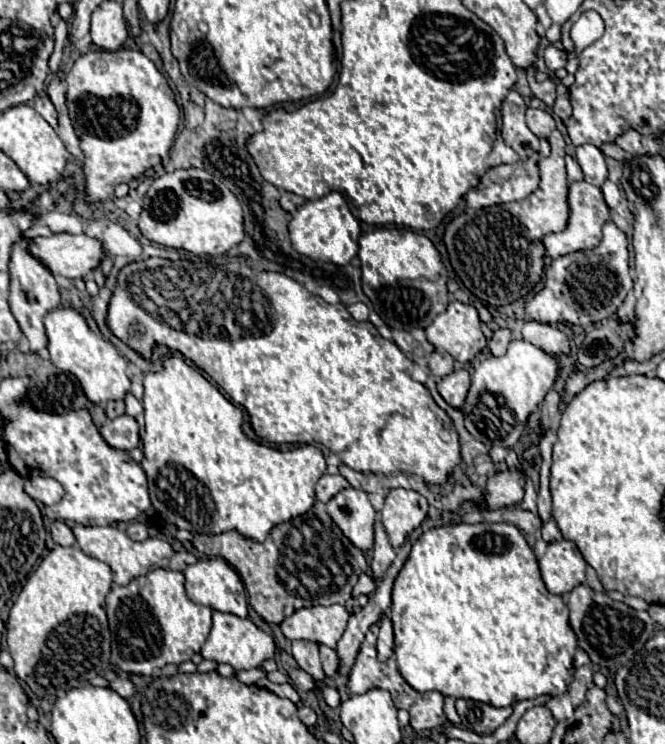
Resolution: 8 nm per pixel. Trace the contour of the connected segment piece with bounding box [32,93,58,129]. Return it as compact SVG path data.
M38 93L36 99L34 99L34 105L32 105L54 129L58 129L58 113L50 101L50 97L46 93Z

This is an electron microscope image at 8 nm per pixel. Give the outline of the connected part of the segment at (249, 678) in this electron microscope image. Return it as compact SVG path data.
M259 667L251 670L240 671L236 677L240 682L251 685L256 684L259 680L265 678L266 673Z

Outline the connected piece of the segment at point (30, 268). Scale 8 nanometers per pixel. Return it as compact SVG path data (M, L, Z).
M20 239L20 243L14 245L12 259L10 259L10 309L16 317L22 333L30 341L30 349L34 353L46 351L46 329L44 329L44 317L46 313L54 311L54 307L60 305L60 293L54 281L54 275L38 261L34 259L26 249L26 239Z

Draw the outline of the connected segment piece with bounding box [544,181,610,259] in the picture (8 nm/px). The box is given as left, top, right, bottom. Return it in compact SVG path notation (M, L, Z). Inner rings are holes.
M578 181L578 183L570 183L570 191L568 191L568 203L570 203L570 221L568 227L560 233L552 233L544 237L544 247L546 247L546 255L548 257L560 257L560 255L568 255L574 251L586 251L586 249L594 249L600 239L602 239L602 227L606 225L606 221L610 221L610 209L604 203L602 191L586 181Z

